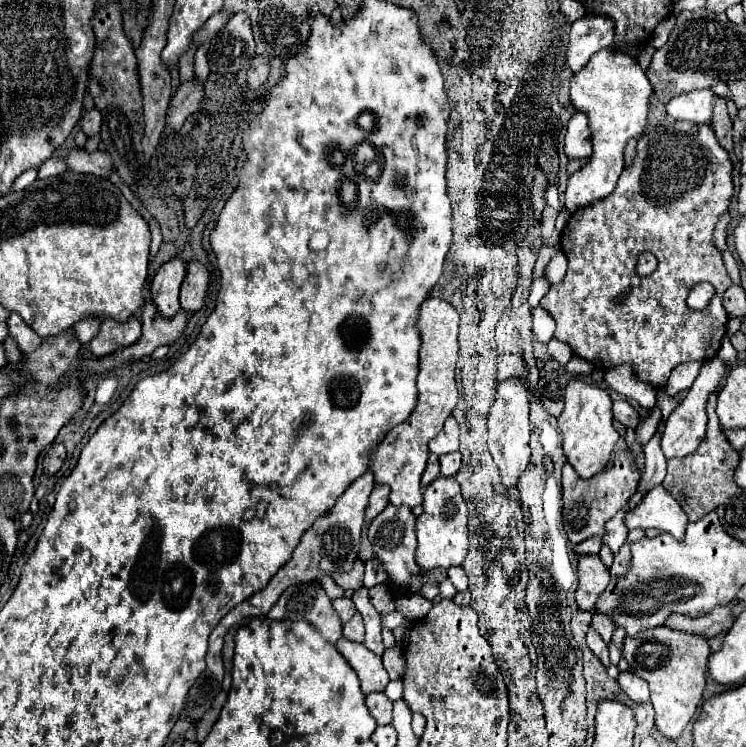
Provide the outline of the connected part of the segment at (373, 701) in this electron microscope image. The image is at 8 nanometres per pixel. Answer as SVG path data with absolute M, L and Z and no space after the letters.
M369 693L367 695L367 707L369 707L371 715L375 717L377 725L389 725L391 723L393 703L385 697L385 693Z

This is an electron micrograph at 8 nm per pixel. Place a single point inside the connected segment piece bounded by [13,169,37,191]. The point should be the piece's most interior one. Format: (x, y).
(28, 177)

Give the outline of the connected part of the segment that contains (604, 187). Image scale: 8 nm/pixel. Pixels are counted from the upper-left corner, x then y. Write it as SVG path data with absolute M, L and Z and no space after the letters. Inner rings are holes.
M601 49L595 53L589 63L573 75L571 79L571 103L575 111L583 111L589 119L593 155L587 165L573 173L567 181L565 191L565 209L577 211L597 199L605 199L613 193L619 175L623 171L623 149L631 137L641 137L647 127L649 105L653 89L649 79L641 71L639 63L627 53L613 49Z

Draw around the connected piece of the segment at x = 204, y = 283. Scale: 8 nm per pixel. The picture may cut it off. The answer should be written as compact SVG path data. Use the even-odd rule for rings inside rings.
M191 261L187 265L187 277L181 285L181 297L179 297L181 309L185 311L201 309L209 291L209 283L211 283L211 277L207 267L199 261Z

